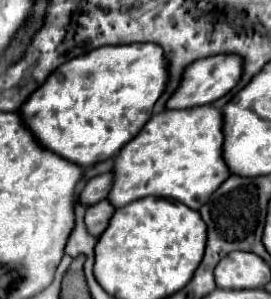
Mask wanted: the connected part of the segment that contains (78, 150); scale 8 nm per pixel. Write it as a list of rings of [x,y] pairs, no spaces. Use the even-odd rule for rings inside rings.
[[[100,46],[64,62],[22,104],[22,118],[50,152],[86,168],[116,156],[150,120],[156,100],[168,84],[168,62],[160,46]]]

